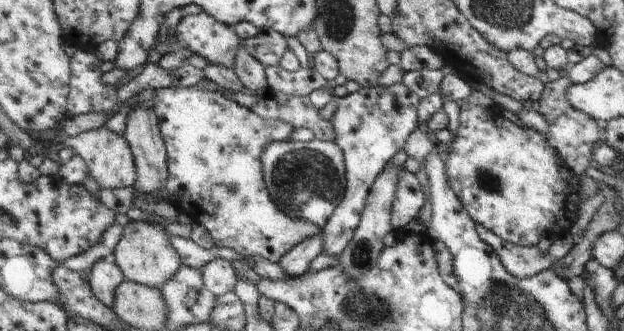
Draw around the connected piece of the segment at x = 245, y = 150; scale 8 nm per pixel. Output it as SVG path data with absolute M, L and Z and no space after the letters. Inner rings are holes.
M198 86L192 88L166 88L156 90L152 108L160 118L160 128L166 138L170 156L170 178L164 196L176 204L182 212L182 220L194 220L206 228L218 248L230 248L244 258L266 258L280 264L290 250L318 236L322 230L308 220L290 218L272 198L262 168L262 154L272 142L290 142L294 126L286 122L266 120L252 108L224 96L222 92L204 92Z

